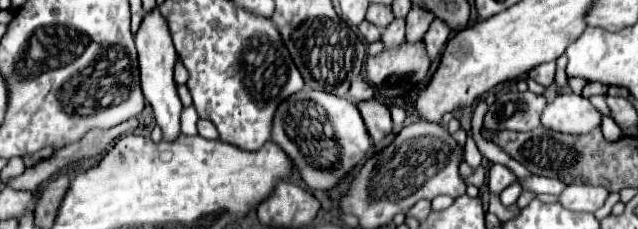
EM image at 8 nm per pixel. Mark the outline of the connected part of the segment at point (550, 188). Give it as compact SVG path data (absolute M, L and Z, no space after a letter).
M530 177L526 181L520 181L522 187L526 191L534 191L536 195L540 193L552 193L552 195L560 195L566 189L566 183L558 181L558 179L548 179L548 177Z

